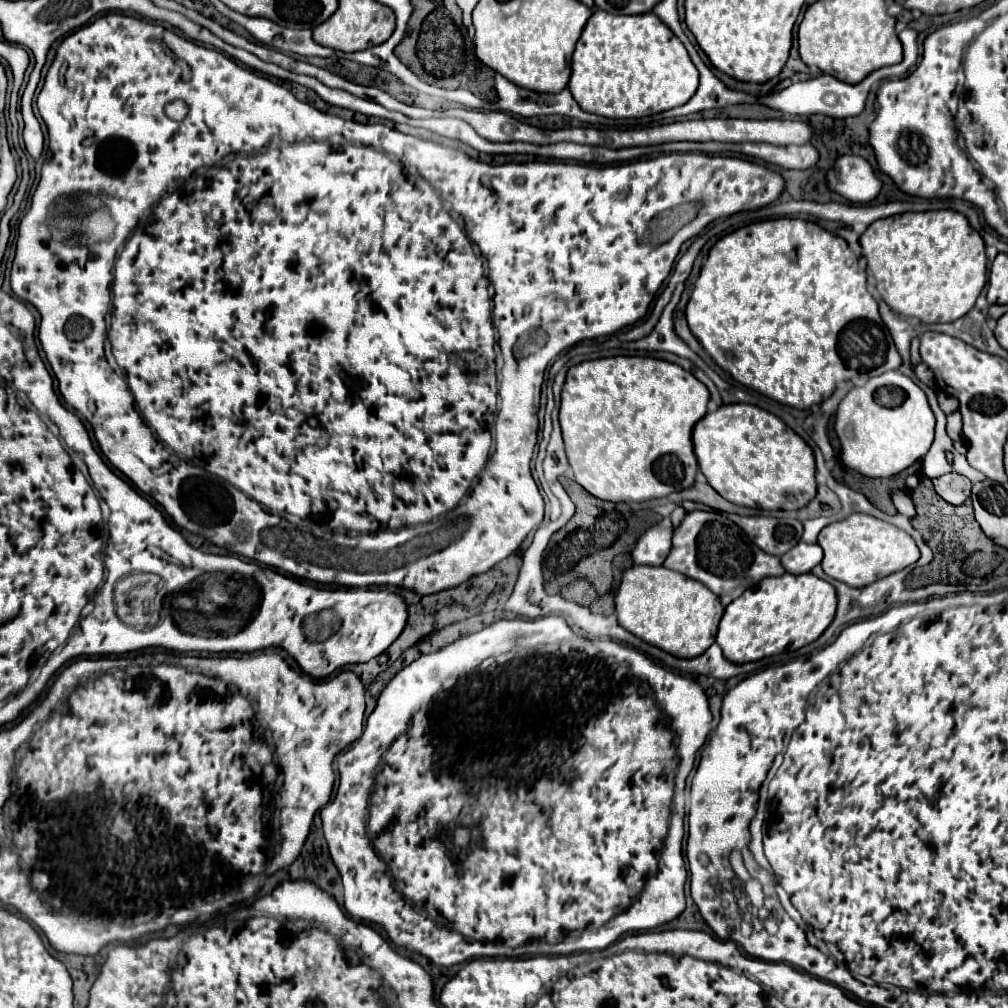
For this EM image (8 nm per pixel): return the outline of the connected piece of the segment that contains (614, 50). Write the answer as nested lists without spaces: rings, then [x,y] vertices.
[[[605,10],[593,12],[583,28],[581,38],[577,40],[571,68],[573,74],[567,88],[575,96],[575,102],[585,112],[605,118],[643,118],[649,114],[659,114],[673,106],[685,104],[699,86],[699,72],[691,64],[685,46],[653,12],[635,16],[611,16]]]

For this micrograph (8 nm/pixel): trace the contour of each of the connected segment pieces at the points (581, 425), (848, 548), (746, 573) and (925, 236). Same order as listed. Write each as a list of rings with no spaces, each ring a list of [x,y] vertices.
[[[615,356],[587,360],[571,366],[561,390],[559,422],[563,430],[565,452],[573,468],[575,480],[595,498],[609,502],[641,502],[651,498],[663,498],[671,492],[693,486],[699,466],[693,454],[691,430],[695,422],[705,416],[707,402],[709,392],[705,384],[695,380],[691,372],[665,360]]]
[[[851,514],[841,522],[825,526],[819,534],[819,546],[823,548],[823,572],[857,588],[873,584],[875,580],[903,570],[919,560],[919,548],[907,532],[869,514]]]
[[[693,510],[685,514],[683,522],[673,532],[671,552],[663,566],[703,582],[715,596],[719,596],[723,606],[729,606],[747,588],[755,586],[763,578],[785,574],[777,556],[763,552],[737,524],[715,510]]]
[[[929,210],[929,212],[905,212],[905,214],[899,214],[899,216],[891,216],[887,220],[875,220],[859,238],[859,244],[863,248],[861,256],[865,258],[867,262],[867,268],[871,270],[873,278],[875,278],[875,286],[881,294],[881,298],[885,300],[885,304],[895,312],[895,314],[901,314],[901,316],[911,316],[911,318],[919,318],[921,322],[925,324],[935,324],[935,322],[951,322],[955,318],[961,318],[965,316],[973,306],[975,306],[975,300],[977,296],[981,294],[985,282],[987,282],[987,256],[985,256],[985,244],[981,240],[981,236],[969,226],[967,218],[955,210]]]

